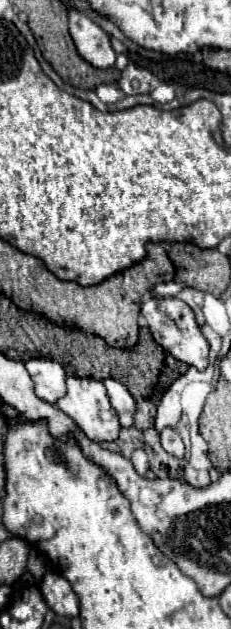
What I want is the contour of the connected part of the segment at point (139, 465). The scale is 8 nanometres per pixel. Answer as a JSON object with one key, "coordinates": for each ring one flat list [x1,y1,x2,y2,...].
{"coordinates":[[135,450,133,456,131,456,131,462,135,466,135,470,143,476,147,470,149,470,149,460,147,460,147,454,143,450]]}

